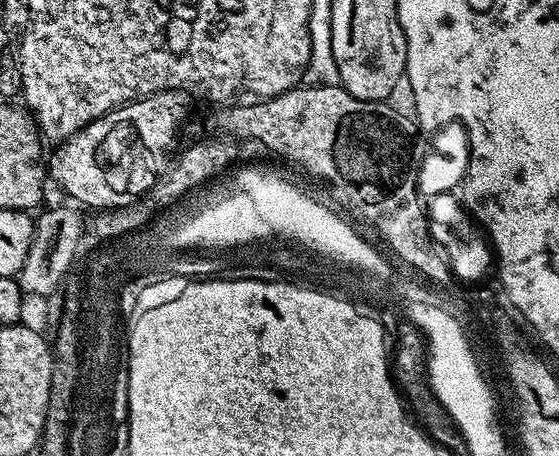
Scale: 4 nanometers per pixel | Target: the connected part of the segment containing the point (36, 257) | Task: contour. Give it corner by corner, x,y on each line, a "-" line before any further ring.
67,206
71,207
51,207
48,211
38,212
33,241
29,245
29,257
25,257
25,265
17,276
24,296
54,296
72,270
71,262
75,259
75,250
83,239
83,233
85,237
85,221
83,225
84,212
78,206

